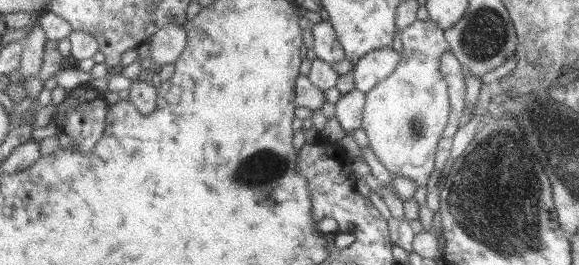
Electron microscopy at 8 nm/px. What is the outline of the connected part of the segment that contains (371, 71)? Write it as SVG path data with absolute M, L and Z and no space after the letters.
M392 47L364 54L351 70L354 77L354 89L366 93L378 85L396 69L400 58L402 58L401 53L393 50Z

